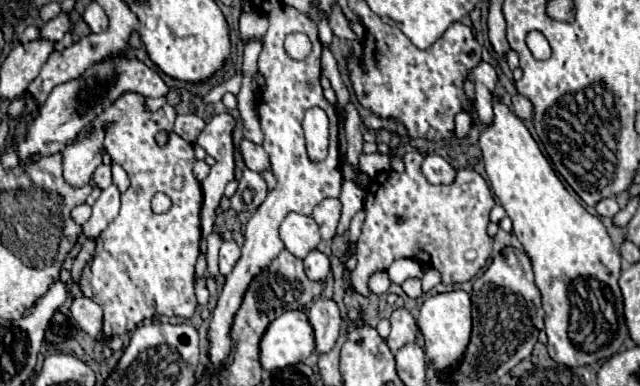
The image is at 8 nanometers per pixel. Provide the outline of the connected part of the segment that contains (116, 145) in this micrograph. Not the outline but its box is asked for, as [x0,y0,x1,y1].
[80,94,202,336]

